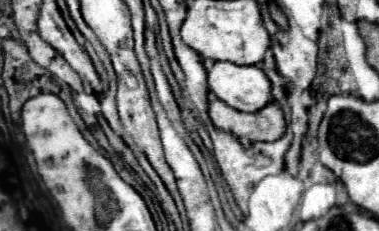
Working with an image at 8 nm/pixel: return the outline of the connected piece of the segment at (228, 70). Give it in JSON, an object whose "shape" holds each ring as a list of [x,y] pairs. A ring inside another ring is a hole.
{"shape":[[[215,62],[207,84],[219,100],[241,112],[257,112],[273,100],[271,80],[259,66]]]}

